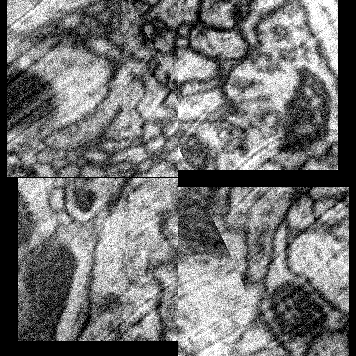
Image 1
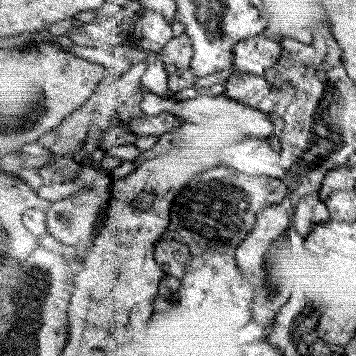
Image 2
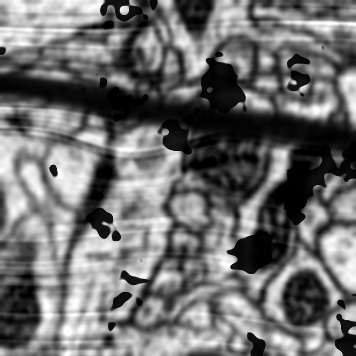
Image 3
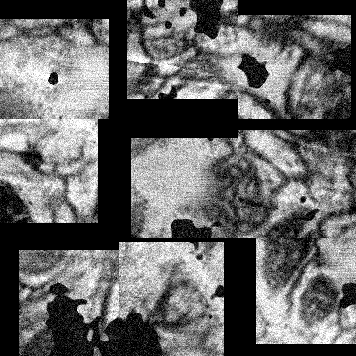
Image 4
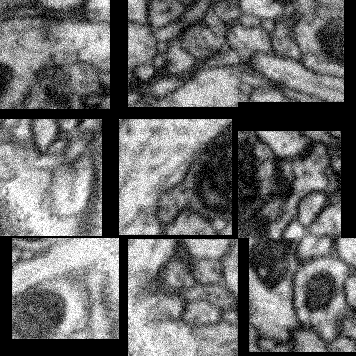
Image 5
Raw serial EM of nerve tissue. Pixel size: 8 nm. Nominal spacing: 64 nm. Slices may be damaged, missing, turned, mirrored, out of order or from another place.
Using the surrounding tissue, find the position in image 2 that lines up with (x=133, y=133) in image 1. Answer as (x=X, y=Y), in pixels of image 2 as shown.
(x=118, y=129)

